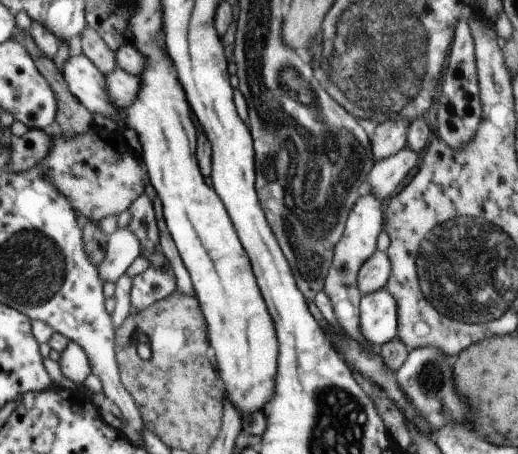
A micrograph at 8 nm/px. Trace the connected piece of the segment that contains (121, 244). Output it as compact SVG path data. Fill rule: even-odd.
M117 229L107 235L107 249L104 261L97 265L102 285L106 282L116 283L126 269L132 265L136 257L140 255L140 243L130 229Z

